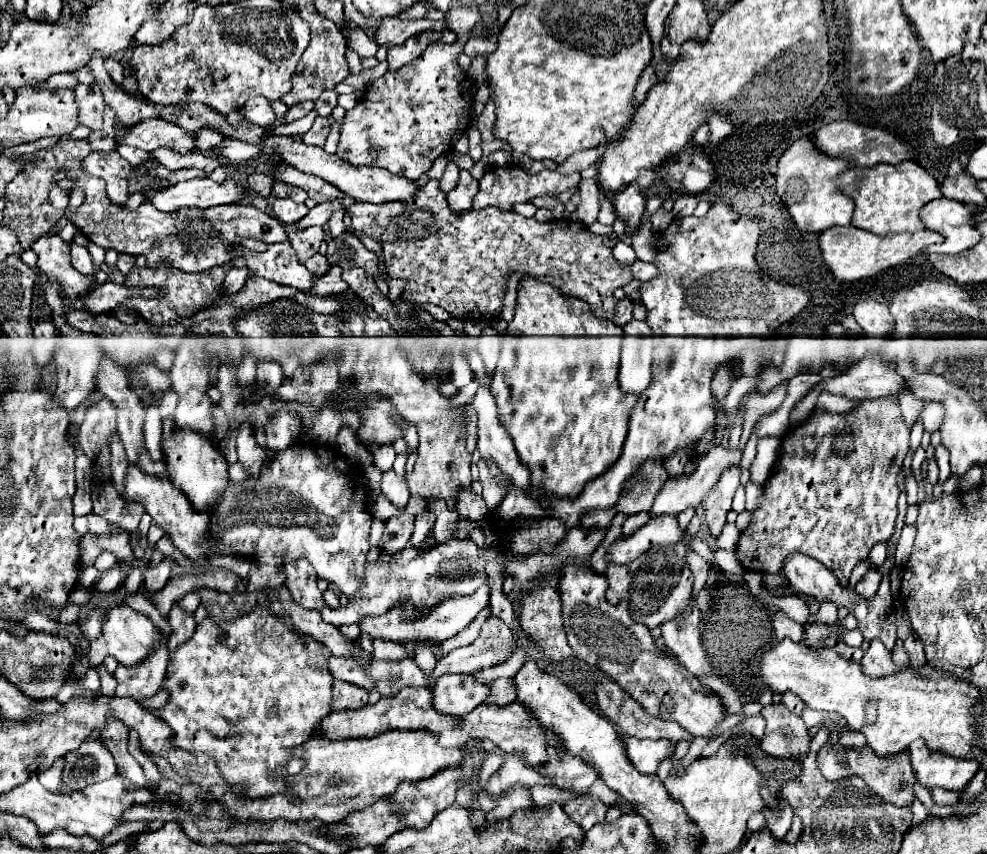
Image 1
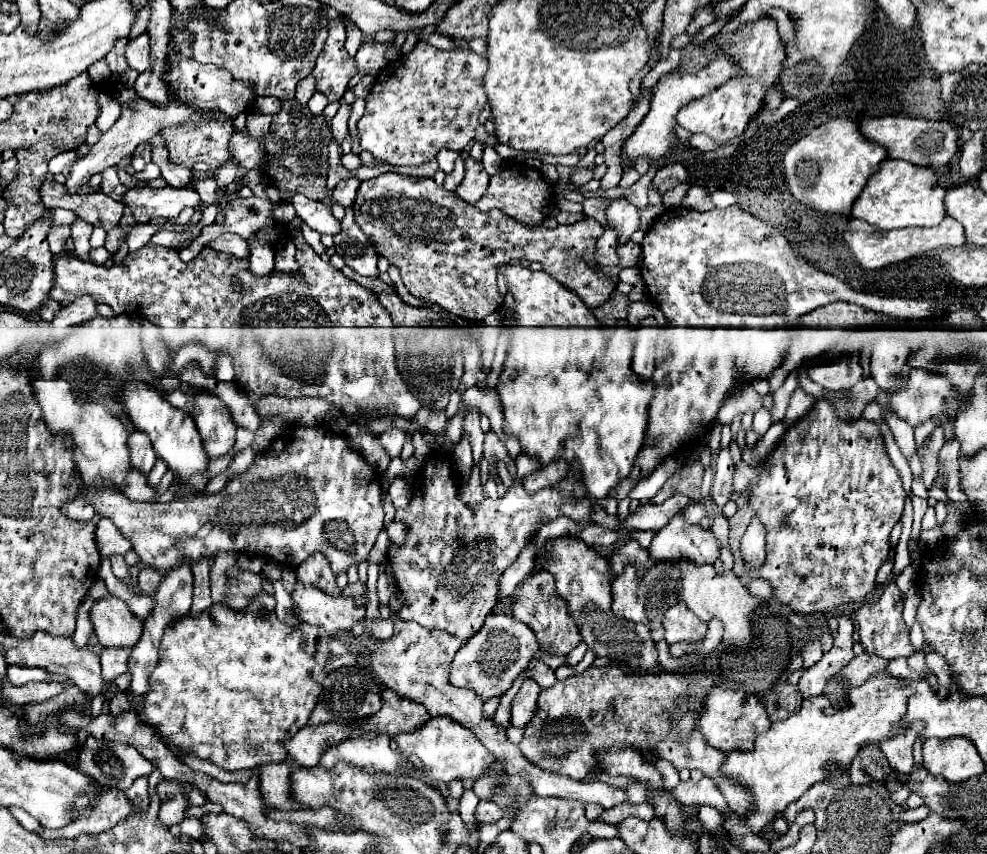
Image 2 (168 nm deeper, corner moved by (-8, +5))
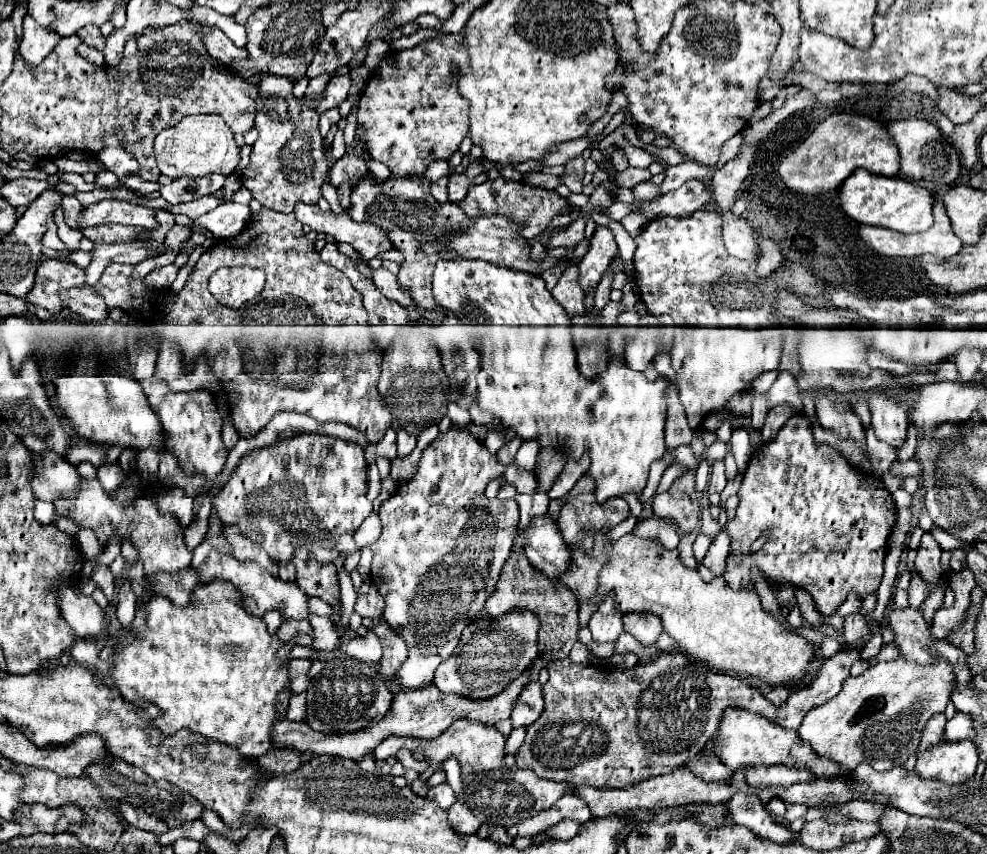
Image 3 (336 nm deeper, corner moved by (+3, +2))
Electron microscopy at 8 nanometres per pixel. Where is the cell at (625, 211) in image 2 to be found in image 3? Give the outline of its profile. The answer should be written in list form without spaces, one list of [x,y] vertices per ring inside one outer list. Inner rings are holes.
[[[597,225],[595,233],[589,241],[589,251],[579,263],[579,283],[583,291],[589,287],[597,287],[603,271],[617,255],[617,243],[613,237],[613,231],[605,225]]]

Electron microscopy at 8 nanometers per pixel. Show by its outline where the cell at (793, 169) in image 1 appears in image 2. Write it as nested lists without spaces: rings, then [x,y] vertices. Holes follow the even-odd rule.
[[[836,118],[790,146],[784,156],[786,180],[794,198],[802,204],[830,214],[850,214],[850,208],[870,174],[874,174],[882,160],[888,158],[884,146],[866,140],[860,132],[858,120]]]

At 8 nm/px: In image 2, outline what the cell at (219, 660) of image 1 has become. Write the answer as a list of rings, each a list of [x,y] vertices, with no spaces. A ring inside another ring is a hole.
[[[261,591],[242,611],[212,604],[198,616],[180,616],[166,628],[158,664],[148,678],[150,692],[144,696],[142,710],[146,722],[158,728],[180,752],[190,752],[230,772],[286,760],[284,742],[304,728],[322,692],[324,666],[330,658],[330,636],[322,626],[302,624],[302,630],[286,628],[276,618],[275,606],[275,598]]]

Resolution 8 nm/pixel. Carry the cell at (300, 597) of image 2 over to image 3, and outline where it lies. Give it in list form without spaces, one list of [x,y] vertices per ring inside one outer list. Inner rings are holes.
[[[213,551],[207,561],[199,567],[201,573],[201,581],[209,583],[211,579],[221,579],[221,581],[229,581],[233,585],[237,585],[237,589],[243,591],[243,601],[245,601],[245,609],[249,609],[249,613],[263,617],[267,611],[281,611],[287,619],[307,619],[309,613],[309,603],[307,603],[307,593],[295,583],[295,581],[283,581],[279,577],[269,575],[267,571],[259,569],[257,563],[241,563],[231,555],[221,555],[217,551]]]

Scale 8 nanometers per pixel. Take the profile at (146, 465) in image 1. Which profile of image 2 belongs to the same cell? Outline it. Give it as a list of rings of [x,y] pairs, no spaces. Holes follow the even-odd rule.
[[[132,432],[128,438],[130,448],[130,464],[142,474],[150,472],[150,466],[154,464],[154,448],[150,446],[150,438],[146,438],[142,432]]]

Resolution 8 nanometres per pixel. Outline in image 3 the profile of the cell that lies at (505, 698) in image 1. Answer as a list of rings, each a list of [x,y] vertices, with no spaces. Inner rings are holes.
[[[533,681],[523,687],[519,693],[515,707],[511,711],[511,725],[513,727],[527,727],[539,719],[543,711],[543,697],[541,697],[541,683]]]

